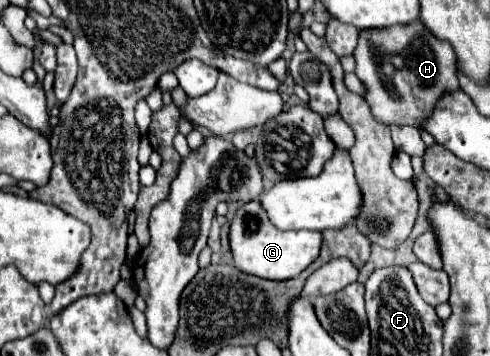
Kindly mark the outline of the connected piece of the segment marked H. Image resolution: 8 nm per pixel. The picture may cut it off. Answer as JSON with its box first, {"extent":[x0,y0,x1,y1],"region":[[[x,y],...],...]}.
{"extent":[356,22,458,126],"region":[[[422,22],[410,26],[390,26],[390,30],[362,30],[358,38],[356,76],[366,86],[366,102],[372,114],[386,124],[418,126],[418,116],[434,106],[434,98],[442,90],[456,90],[458,76],[454,66],[454,50],[446,42],[438,42]]]}

